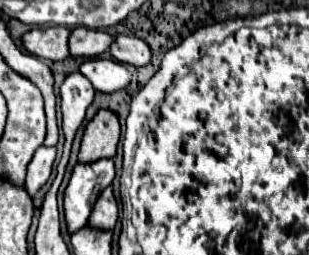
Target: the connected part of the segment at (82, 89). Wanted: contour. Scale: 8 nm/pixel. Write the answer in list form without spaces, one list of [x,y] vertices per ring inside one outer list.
[[[71,72],[65,78],[65,82],[61,84],[61,112],[63,112],[65,148],[63,148],[63,158],[59,162],[59,178],[67,166],[75,132],[85,118],[87,106],[93,102],[93,94],[95,94],[93,84],[81,72]]]

